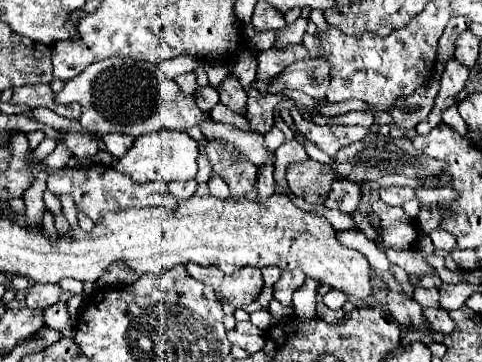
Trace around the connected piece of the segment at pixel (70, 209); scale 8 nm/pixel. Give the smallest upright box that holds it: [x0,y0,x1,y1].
[59,195,79,228]

